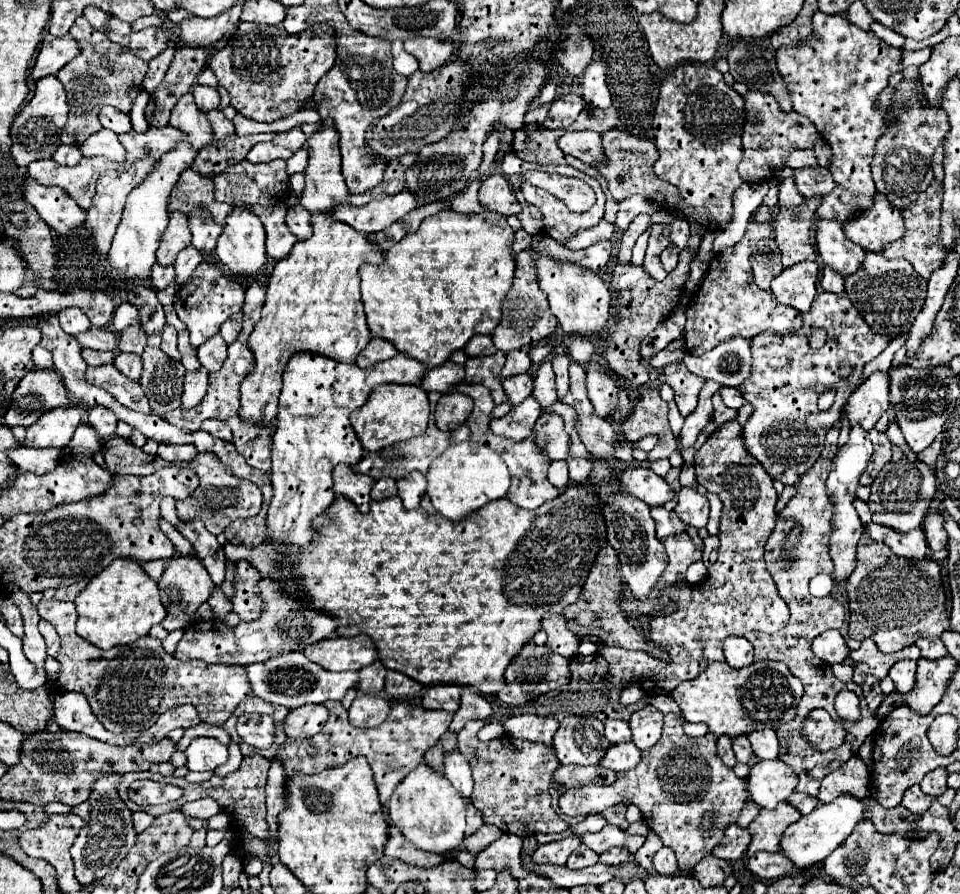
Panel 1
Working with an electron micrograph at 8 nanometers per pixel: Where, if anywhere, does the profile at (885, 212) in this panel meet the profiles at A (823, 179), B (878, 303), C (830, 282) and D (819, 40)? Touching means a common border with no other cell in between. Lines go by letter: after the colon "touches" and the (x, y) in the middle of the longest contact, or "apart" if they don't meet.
A: apart
B: touches (874, 252)
C: apart
D: touches (861, 210)

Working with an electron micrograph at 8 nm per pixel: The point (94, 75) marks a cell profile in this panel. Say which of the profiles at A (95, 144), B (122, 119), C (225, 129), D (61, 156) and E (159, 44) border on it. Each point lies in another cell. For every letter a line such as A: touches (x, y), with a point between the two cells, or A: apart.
A: touches (90, 135)
B: touches (113, 106)
C: apart
D: touches (70, 144)
E: touches (127, 48)

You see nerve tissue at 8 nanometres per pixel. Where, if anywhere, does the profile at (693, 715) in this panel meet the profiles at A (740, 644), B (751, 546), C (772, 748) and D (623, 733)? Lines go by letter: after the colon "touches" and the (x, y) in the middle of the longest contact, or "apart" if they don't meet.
A: touches (735, 667)
B: touches (698, 674)
C: touches (760, 729)
D: apart

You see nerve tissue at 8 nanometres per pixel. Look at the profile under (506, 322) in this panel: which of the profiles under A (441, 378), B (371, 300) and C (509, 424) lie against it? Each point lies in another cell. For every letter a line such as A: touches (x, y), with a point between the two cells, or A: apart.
A: apart
B: touches (504, 296)
C: apart

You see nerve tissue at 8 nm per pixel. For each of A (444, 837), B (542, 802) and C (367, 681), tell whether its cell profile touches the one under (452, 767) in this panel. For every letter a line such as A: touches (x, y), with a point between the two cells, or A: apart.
A: touches (454, 786)
B: touches (471, 772)
C: apart

